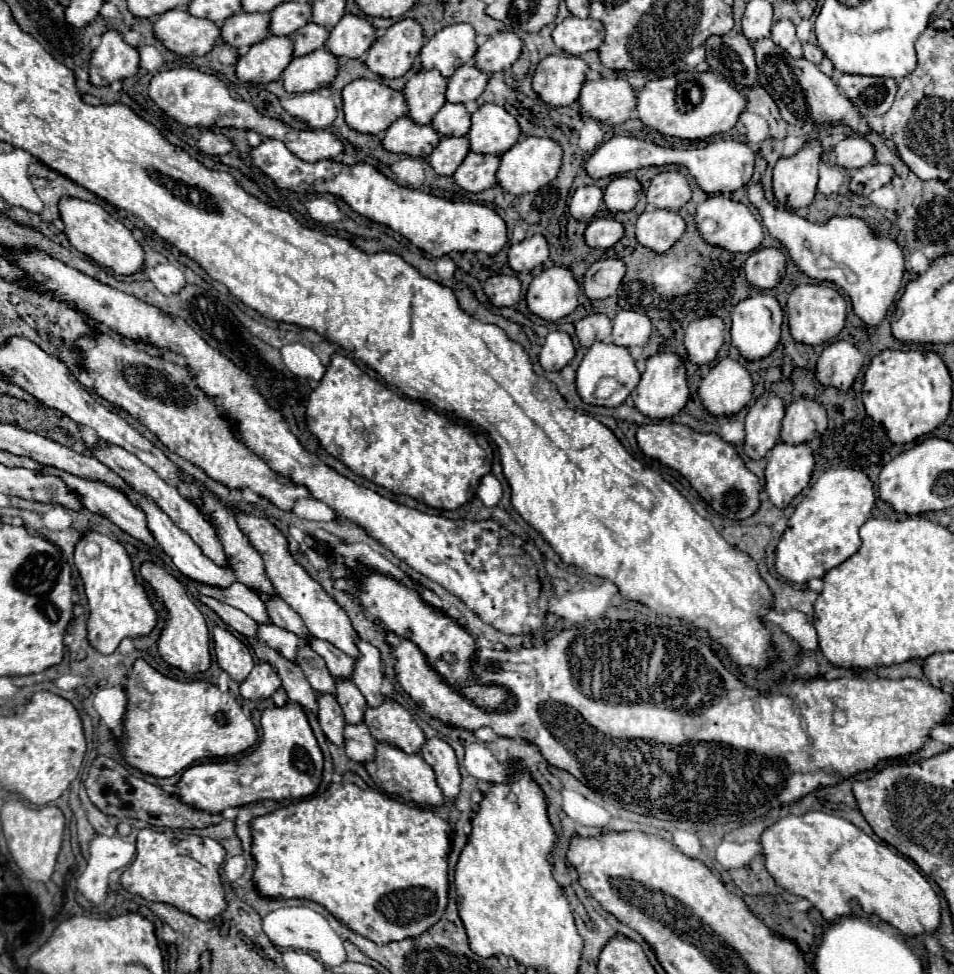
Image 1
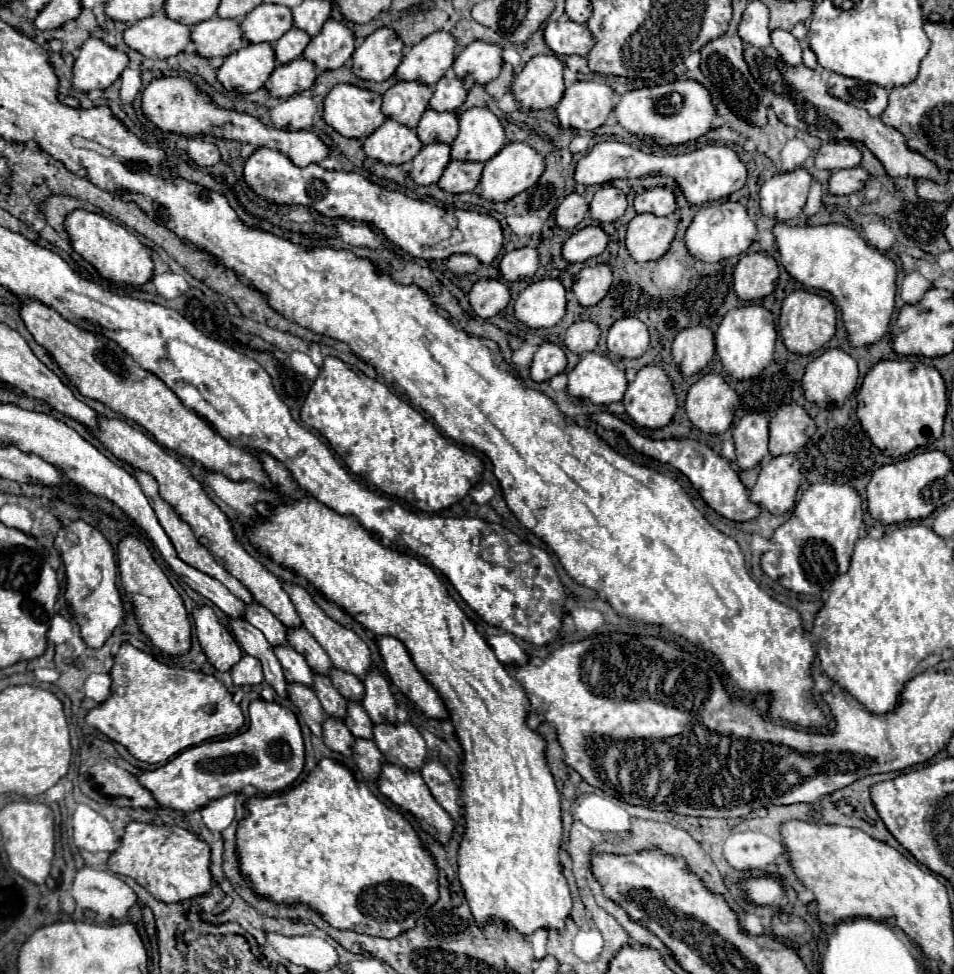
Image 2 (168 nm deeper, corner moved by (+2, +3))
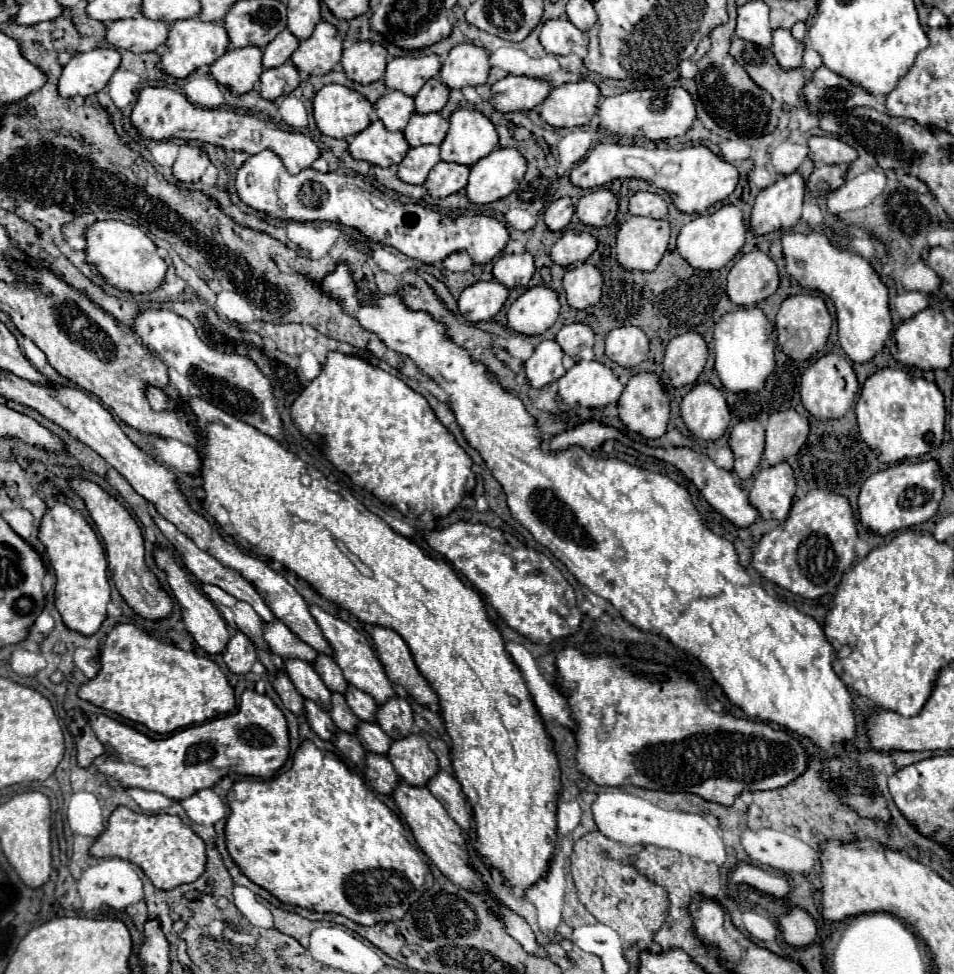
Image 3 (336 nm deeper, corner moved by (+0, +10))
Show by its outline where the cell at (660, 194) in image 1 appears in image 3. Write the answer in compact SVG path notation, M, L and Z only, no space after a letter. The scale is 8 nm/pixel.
M638 191L630 199L630 215L650 215L654 219L662 219L668 215L668 205L658 193Z

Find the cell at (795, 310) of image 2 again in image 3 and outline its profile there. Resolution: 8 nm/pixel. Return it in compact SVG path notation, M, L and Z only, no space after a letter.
M790 295L782 301L780 311L776 315L776 329L778 329L778 345L780 349L796 359L796 361L804 361L808 357L812 357L814 353L824 351L830 329L832 329L832 317L828 313L828 307L824 303L824 299L816 297L816 295Z

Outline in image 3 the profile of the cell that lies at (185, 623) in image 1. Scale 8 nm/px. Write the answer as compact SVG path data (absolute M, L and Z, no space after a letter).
M78 477L70 479L70 485L76 489L76 493L84 499L92 519L96 521L96 527L104 539L106 545L106 555L108 555L108 567L114 579L116 589L120 595L126 599L126 603L144 619L150 621L160 621L172 615L174 611L174 601L168 591L162 589L158 577L150 571L146 563L146 549L144 549L144 537L138 527L138 523L130 517L130 513L114 499L110 497L102 487L98 487L92 481L84 481Z

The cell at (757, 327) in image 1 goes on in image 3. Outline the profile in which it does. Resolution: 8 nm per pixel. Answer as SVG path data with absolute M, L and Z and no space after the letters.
M738 307L720 317L714 327L714 369L728 391L758 391L774 371L774 325L758 307Z

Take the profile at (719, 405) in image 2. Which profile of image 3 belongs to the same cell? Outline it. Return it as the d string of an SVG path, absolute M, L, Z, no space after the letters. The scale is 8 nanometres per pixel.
M700 383L692 387L684 395L680 413L688 429L704 441L722 437L730 423L726 395L722 389L710 383Z

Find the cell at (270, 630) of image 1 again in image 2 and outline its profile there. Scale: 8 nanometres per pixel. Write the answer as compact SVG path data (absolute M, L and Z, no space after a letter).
M276 646L274 648L274 654L276 654L276 658L280 660L280 664L282 664L282 670L284 670L284 678L286 678L286 682L300 682L300 684L304 684L304 686L312 686L312 678L314 678L314 674L312 674L312 670L310 670L310 666L306 664L306 660L304 660L304 656L302 654L298 654L294 648L290 648L290 646Z

